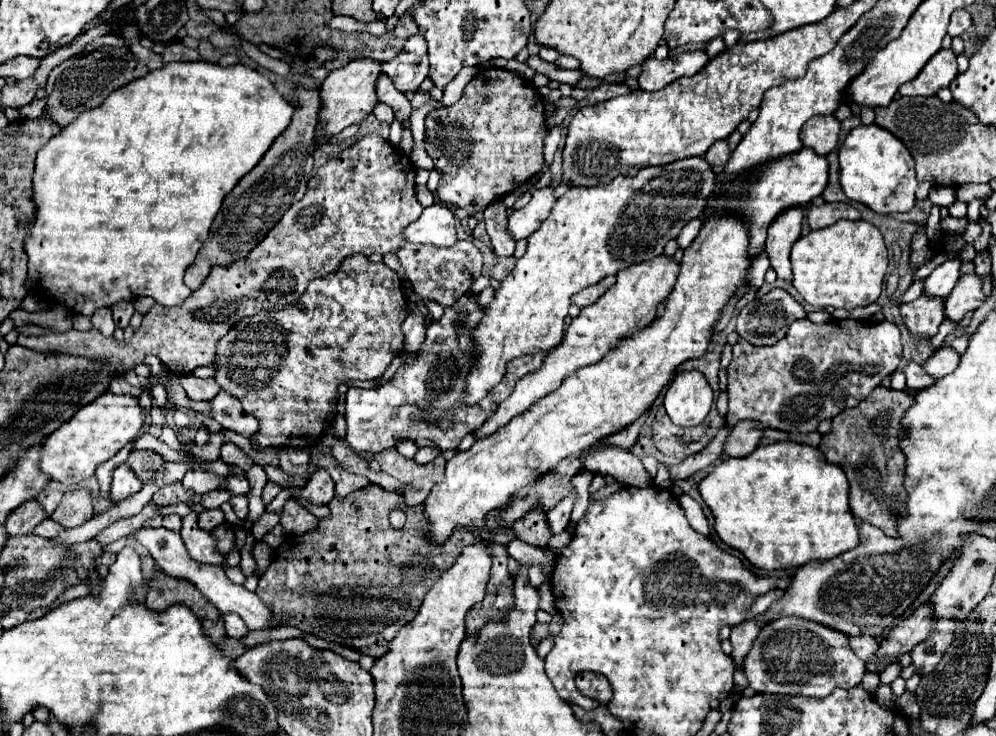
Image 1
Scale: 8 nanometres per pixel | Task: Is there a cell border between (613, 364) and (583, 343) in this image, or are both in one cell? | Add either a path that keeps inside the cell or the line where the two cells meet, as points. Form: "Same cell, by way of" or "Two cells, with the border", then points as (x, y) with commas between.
Two cells, with the border (576, 372), (579, 368), (599, 362), (603, 356), (608, 355), (612, 351), (613, 346), (620, 339), (624, 338)

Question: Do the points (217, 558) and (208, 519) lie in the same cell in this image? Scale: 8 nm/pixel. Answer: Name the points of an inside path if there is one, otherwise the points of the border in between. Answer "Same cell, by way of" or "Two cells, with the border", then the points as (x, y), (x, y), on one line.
Two cells, with the border (198, 514), (197, 524), (201, 527), (201, 530), (212, 532)

